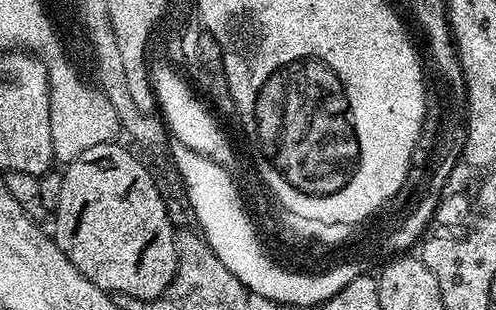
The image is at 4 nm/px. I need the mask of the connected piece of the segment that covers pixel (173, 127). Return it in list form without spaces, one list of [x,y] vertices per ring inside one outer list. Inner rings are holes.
[[[167,63],[155,66],[152,81],[153,94],[157,97],[160,114],[164,118],[172,140],[191,147],[191,151],[199,151],[199,155],[207,155],[207,159],[219,163],[219,167],[229,169],[232,166],[232,161],[236,159],[237,153],[233,150],[228,135],[221,130],[220,124],[222,122],[214,116],[210,106],[205,103],[181,105],[184,101],[192,102],[194,100],[193,93],[187,91],[187,82],[184,77],[180,77],[176,69]],[[209,111],[211,114],[209,114]]]

